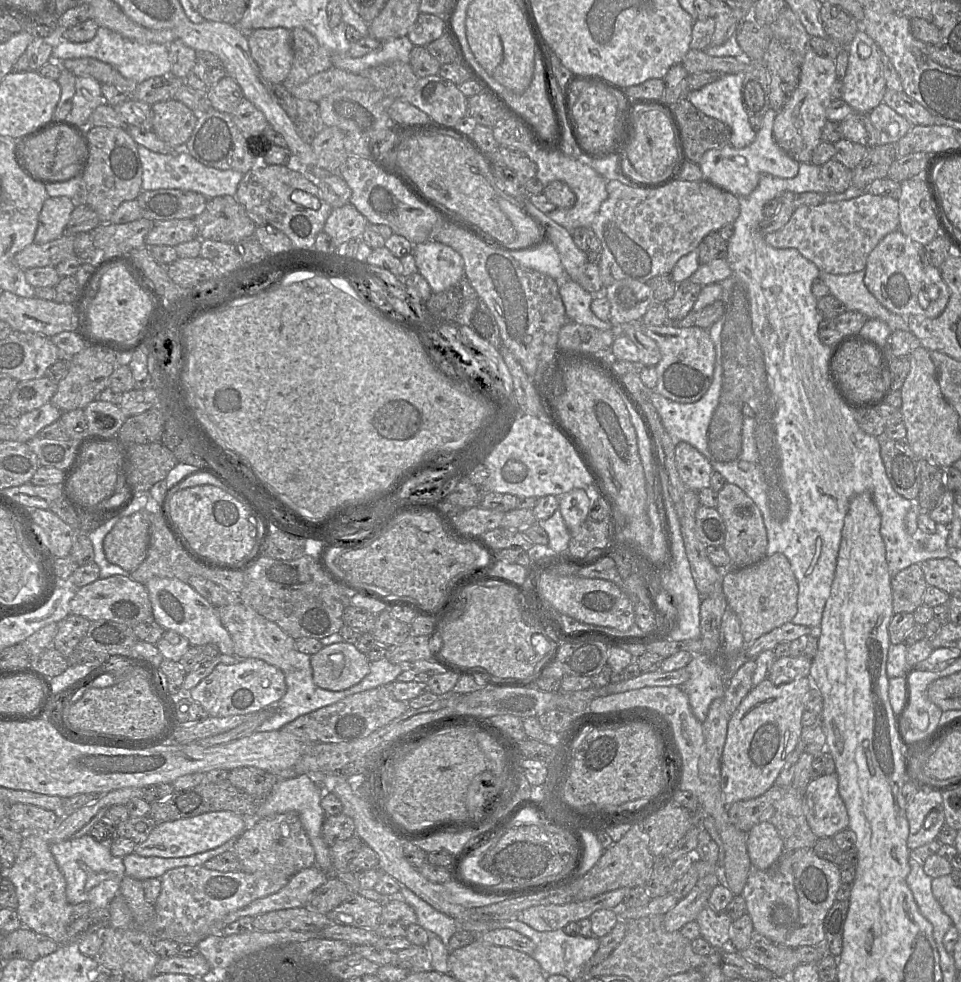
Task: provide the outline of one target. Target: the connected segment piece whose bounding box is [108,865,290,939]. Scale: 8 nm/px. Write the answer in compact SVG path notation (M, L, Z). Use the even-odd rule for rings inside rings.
M182 866L168 870L161 876L161 891L154 904L155 915L137 926L131 910L118 893L110 902L109 926L117 929L139 929L152 939L163 939L161 933L189 935L228 914L246 907L256 899L266 897L283 888L290 876L283 874L220 872L202 866Z

